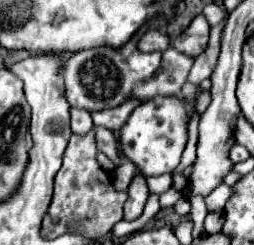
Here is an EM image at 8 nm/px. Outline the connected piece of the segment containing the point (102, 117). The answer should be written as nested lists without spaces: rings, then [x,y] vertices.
[[[127,100],[117,108],[109,108],[109,110],[101,110],[101,112],[93,112],[93,122],[95,126],[103,126],[103,128],[111,128],[113,132],[119,132],[119,128],[123,128],[123,124],[127,124],[127,116],[131,116],[131,112],[143,104],[143,100]]]

